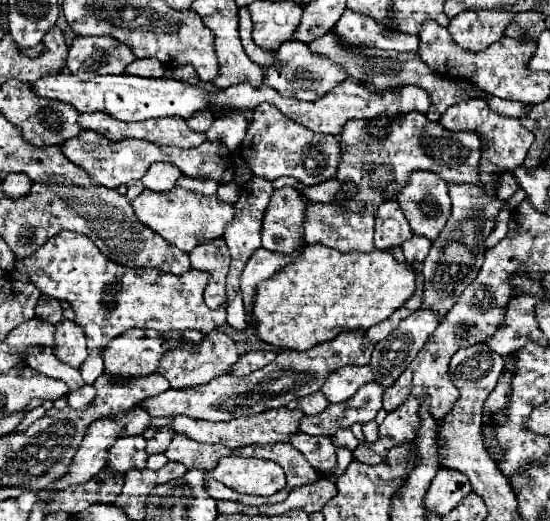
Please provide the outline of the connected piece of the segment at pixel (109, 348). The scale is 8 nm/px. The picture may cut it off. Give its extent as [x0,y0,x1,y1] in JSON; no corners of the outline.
[104,328,170,378]

